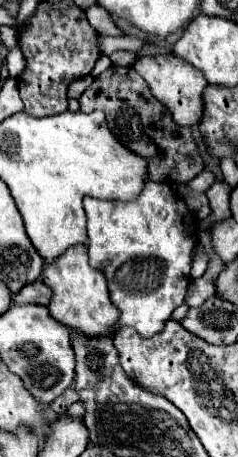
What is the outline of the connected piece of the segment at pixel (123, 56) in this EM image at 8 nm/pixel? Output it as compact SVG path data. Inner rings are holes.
M118 50L110 56L110 59L114 65L127 67L133 65L134 53L126 50Z

